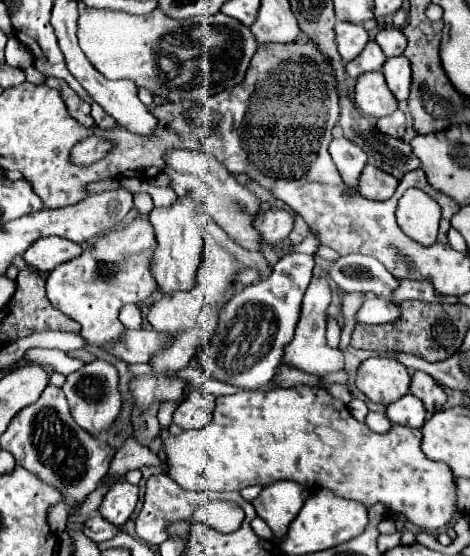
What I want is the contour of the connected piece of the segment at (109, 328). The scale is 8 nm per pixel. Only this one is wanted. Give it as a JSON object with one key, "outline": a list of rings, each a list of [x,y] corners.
{"outline":[[[135,216],[127,226],[97,238],[81,256],[51,270],[47,278],[49,302],[83,326],[81,336],[87,338],[89,344],[101,346],[117,340],[121,336],[117,334],[117,314],[121,306],[141,304],[159,290],[151,274],[155,246],[155,232],[147,216]]]}

